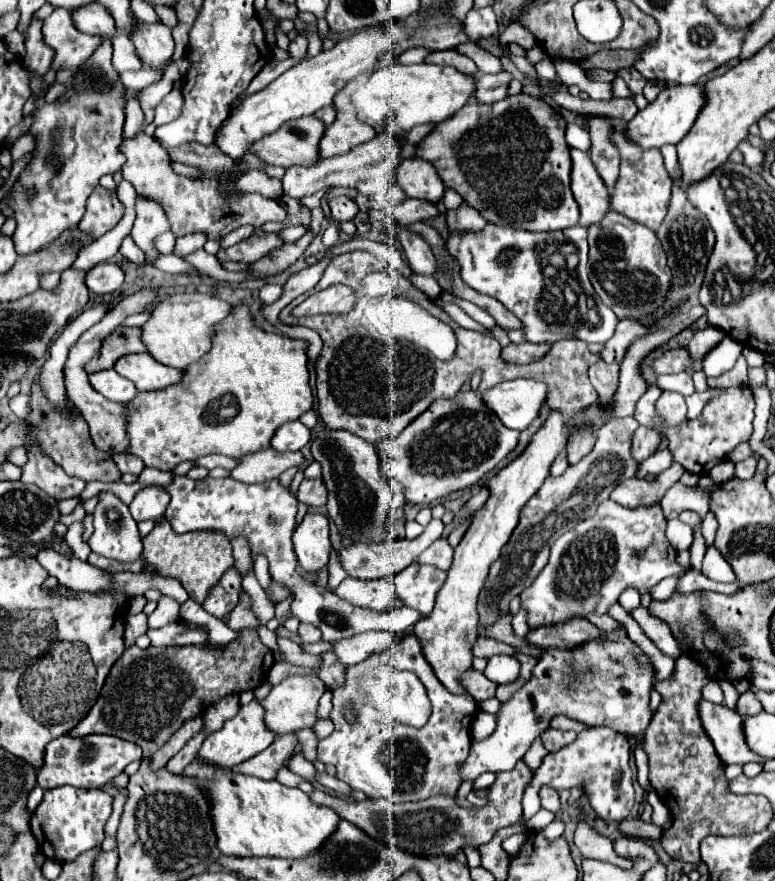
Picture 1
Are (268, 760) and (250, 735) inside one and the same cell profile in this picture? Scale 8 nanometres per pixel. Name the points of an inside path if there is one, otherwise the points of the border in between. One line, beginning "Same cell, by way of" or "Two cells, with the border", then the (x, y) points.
Two cells, with the border (231, 770), (234, 766), (249, 761), (256, 754), (261, 754), (274, 742), (275, 737)

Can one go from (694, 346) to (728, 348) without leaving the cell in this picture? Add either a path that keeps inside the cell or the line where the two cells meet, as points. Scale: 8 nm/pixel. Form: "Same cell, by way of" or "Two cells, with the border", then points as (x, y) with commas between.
Two cells, with the border (700, 362), (706, 356), (707, 351), (710, 351), (711, 347), (716, 346), (718, 342), (721, 342), (726, 335)

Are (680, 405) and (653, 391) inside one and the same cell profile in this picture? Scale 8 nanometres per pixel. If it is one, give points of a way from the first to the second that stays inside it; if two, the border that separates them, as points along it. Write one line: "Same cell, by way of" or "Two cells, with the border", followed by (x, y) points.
Two cells, with the border (662, 391), (662, 395), (660, 396), (660, 398), (658, 398), (655, 407), (658, 415), (665, 420), (667, 428)

